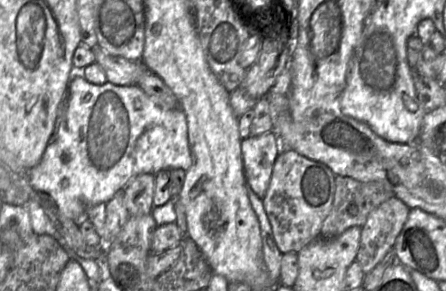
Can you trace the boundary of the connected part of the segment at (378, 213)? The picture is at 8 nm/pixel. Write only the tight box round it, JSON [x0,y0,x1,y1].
[356,196,410,274]

